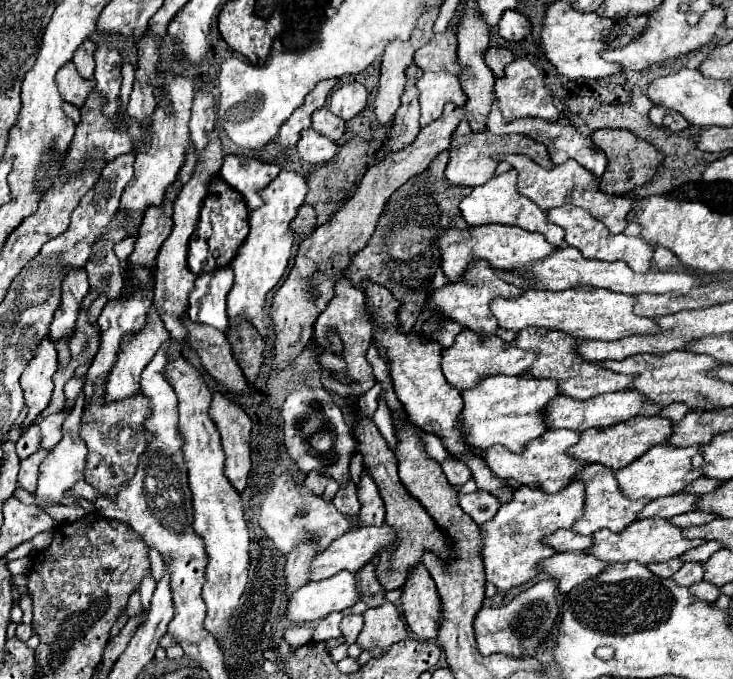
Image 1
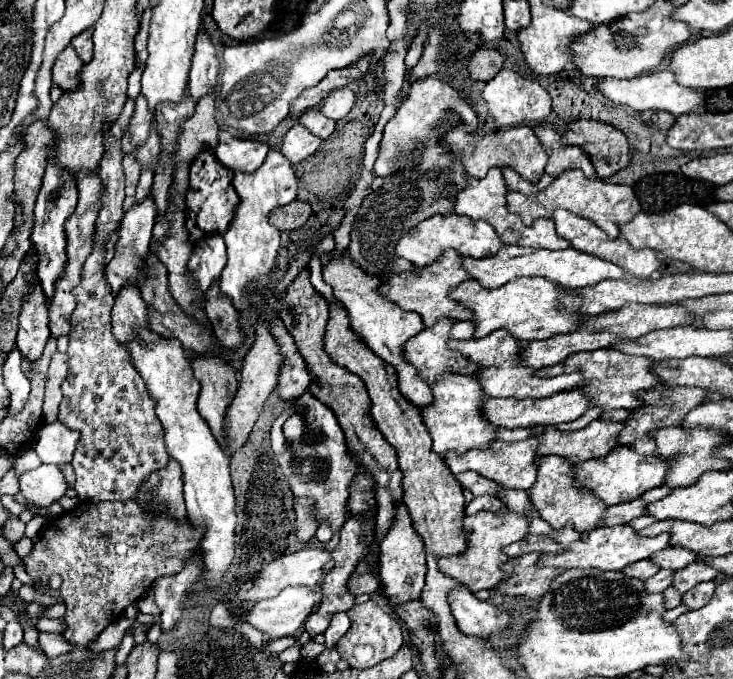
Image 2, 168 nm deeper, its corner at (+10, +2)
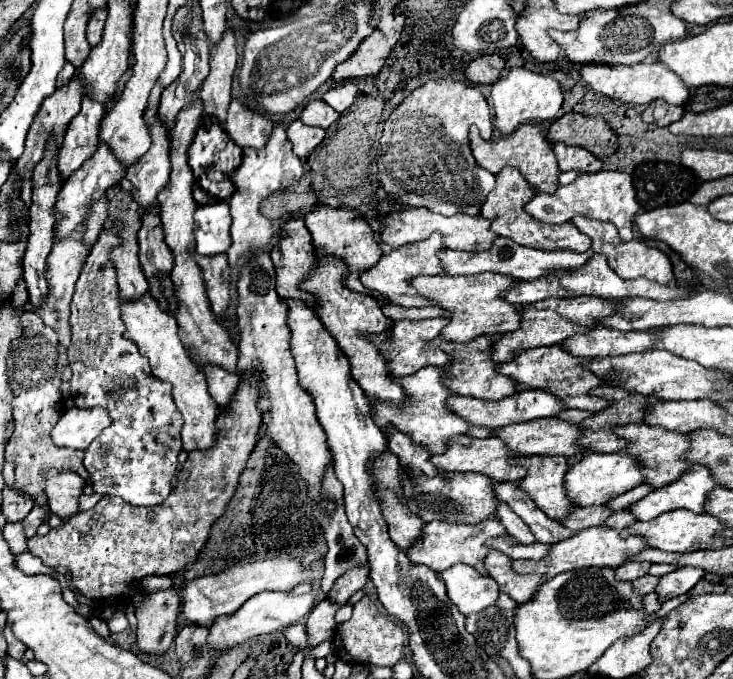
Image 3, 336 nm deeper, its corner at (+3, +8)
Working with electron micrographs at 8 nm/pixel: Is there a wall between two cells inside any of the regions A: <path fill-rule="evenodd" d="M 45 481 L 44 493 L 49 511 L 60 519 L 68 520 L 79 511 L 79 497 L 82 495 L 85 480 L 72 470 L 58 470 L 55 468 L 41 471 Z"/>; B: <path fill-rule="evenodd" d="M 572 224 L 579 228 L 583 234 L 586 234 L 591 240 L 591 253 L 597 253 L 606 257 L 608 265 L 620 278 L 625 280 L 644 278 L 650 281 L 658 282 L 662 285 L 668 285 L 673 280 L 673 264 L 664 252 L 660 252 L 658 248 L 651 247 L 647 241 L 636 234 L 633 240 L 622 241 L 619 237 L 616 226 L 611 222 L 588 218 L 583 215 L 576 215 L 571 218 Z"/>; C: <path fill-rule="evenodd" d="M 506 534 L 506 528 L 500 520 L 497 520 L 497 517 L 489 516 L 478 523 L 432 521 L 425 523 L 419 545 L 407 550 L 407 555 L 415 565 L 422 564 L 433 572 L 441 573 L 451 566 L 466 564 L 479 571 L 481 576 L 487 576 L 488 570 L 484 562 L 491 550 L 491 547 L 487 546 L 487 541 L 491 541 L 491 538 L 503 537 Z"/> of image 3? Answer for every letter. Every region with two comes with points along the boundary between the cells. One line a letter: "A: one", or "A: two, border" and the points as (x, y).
A: one
B: one
C: one

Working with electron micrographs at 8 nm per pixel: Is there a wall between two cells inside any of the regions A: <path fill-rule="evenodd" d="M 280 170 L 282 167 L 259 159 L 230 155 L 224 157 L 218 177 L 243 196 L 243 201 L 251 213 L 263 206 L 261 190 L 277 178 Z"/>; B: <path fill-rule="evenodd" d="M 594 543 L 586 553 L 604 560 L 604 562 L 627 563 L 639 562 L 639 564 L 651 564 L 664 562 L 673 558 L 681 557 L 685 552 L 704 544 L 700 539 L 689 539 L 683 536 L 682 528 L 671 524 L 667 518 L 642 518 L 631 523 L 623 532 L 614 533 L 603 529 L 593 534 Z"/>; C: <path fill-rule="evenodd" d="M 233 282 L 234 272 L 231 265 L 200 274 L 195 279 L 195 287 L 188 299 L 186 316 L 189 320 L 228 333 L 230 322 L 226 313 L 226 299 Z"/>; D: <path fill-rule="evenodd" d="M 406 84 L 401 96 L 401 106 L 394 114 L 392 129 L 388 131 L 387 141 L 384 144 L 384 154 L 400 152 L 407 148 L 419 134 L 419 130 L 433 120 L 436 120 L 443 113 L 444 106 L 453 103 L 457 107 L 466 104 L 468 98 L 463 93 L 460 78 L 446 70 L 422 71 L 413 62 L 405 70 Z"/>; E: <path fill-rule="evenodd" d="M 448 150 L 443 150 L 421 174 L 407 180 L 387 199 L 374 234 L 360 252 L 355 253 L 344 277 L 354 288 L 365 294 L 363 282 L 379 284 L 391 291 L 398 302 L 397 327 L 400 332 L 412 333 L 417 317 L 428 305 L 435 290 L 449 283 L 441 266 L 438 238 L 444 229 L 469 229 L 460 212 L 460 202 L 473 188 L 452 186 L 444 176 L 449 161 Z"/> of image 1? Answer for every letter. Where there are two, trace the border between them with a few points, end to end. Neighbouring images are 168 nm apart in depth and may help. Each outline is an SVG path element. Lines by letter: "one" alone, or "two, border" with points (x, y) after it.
A: one
B: one
C: one
D: two, border (423, 71), (415, 82), (418, 91), (418, 122), (421, 127)
E: one

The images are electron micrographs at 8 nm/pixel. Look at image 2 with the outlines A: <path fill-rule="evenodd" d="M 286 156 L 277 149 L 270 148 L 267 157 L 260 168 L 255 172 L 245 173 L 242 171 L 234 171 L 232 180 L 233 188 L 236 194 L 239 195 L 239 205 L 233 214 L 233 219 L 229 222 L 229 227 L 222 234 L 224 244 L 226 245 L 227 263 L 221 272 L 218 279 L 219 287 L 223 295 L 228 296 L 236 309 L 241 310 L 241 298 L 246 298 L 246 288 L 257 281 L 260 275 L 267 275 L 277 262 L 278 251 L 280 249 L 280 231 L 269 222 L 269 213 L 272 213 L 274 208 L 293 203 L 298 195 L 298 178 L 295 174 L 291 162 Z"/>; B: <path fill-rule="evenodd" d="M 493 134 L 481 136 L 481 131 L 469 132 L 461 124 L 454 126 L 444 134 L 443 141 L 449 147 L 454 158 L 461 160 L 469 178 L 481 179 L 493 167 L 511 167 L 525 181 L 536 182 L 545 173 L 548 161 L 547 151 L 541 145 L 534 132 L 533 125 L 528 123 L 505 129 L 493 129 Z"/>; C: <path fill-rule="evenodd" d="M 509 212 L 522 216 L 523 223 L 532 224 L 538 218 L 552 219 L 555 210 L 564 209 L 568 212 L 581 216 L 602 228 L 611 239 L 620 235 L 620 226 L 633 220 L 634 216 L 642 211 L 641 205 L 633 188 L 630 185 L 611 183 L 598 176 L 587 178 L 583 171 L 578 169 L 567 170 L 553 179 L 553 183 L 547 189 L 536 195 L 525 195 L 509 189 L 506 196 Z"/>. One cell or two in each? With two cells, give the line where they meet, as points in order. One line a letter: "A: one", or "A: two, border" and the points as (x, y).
A: one
B: one
C: one

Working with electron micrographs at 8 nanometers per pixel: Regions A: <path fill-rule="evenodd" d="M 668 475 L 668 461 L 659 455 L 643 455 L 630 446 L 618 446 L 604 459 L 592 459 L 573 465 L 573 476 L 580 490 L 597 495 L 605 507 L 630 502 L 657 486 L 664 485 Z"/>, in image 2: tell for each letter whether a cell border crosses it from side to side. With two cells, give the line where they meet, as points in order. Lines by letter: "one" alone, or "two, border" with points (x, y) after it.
A: one

